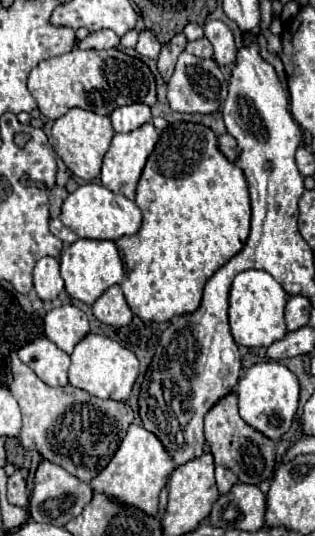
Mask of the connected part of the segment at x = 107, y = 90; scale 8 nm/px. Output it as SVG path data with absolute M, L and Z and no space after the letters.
M72 48L68 54L42 60L28 76L28 90L38 102L38 110L50 120L64 116L70 108L84 108L108 116L114 108L132 102L142 102L148 106L156 104L156 80L152 74L150 88L150 68L140 58L128 56L118 48Z

